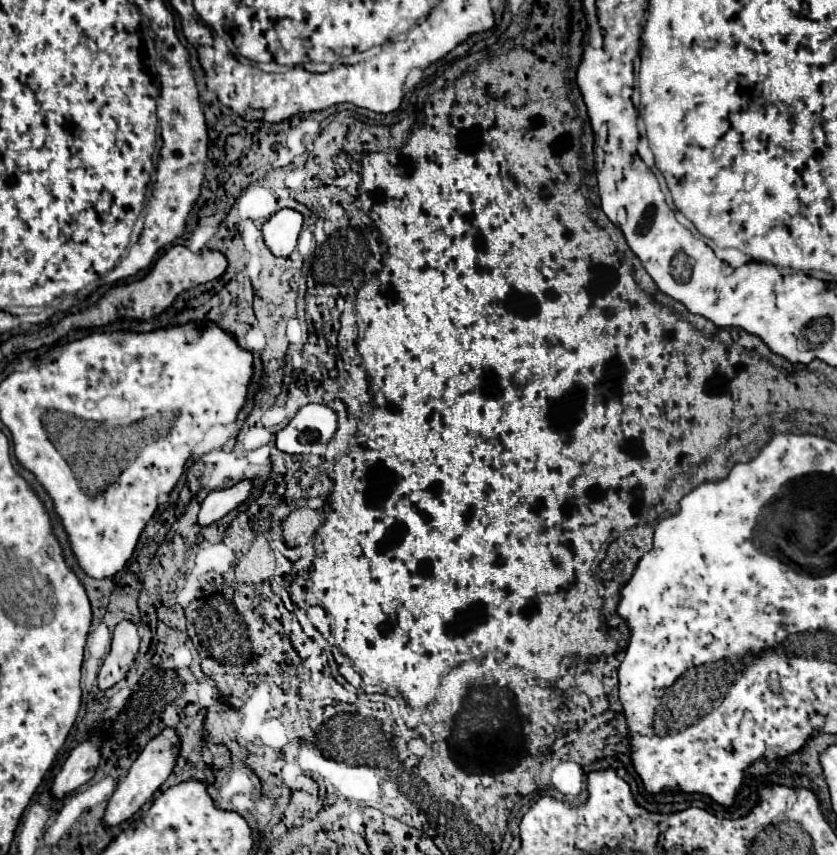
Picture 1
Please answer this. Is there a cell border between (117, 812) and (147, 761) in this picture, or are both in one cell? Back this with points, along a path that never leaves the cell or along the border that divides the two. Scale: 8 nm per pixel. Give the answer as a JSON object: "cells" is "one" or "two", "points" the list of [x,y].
{"cells":"one","points":[[134,787]]}

